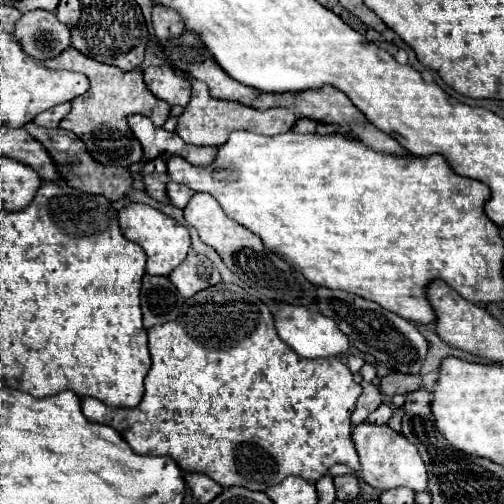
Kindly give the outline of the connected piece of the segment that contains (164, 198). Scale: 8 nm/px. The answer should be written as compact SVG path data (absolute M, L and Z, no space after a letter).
M168 155L144 163L144 185L146 185L146 193L152 199L160 201L160 203L170 203L168 193L166 193L166 183L170 181L166 163L168 163Z

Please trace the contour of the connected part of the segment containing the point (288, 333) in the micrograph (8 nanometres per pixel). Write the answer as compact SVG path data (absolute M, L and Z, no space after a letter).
M284 305L278 311L278 319L274 317L276 331L280 339L290 345L300 357L306 359L316 359L316 357L332 357L332 355L342 355L348 351L350 343L340 329L336 329L336 323L330 317L324 317L320 313L312 313L306 307L294 307L294 305Z

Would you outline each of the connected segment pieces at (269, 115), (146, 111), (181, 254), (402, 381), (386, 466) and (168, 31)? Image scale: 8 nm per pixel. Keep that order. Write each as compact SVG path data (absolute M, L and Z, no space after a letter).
M192 79L192 99L190 99L188 107L184 109L184 113L178 117L178 135L190 145L220 147L222 143L228 141L228 135L236 129L254 131L254 133L262 133L262 135L278 135L278 133L290 131L296 121L298 121L298 117L288 109L256 111L254 107L236 103L236 101L214 99L214 97L210 97L208 87L204 83Z
M68 47L60 57L44 61L48 69L68 69L68 71L80 71L90 79L90 91L84 93L84 97L78 97L72 103L72 111L68 117L60 123L60 129L76 133L88 147L88 153L96 157L102 165L114 165L114 167L130 167L134 163L140 163L144 159L140 141L132 135L132 129L128 125L128 115L140 113L157 127L163 127L166 119L170 117L172 105L166 101L160 101L156 95L152 95L146 89L146 83L142 79L142 69L136 67L132 71L122 71L112 65L98 63L86 55L82 55L78 49Z
M128 203L118 213L118 221L120 221L122 235L128 241L134 241L134 243L138 243L138 245L144 247L144 251L148 255L146 273L150 273L150 275L168 275L188 255L188 249L190 249L188 229L184 225L176 223L172 217L156 211L150 205L144 205L144 203Z
M390 373L386 377L382 377L380 381L380 391L388 397L400 393L400 395L408 395L414 393L418 389L424 387L422 375L404 375L404 373Z
M364 421L352 429L352 441L360 457L360 471L352 471L348 465L334 465L328 471L332 477L356 475L358 479L362 479L364 483L380 491L388 491L394 487L408 487L418 493L428 489L428 475L426 475L424 463L420 461L420 453L408 439L402 437L402 433L396 433L388 425L372 425Z
M158 3L152 7L152 23L154 23L154 33L158 39L178 37L184 31L184 21L180 13Z

